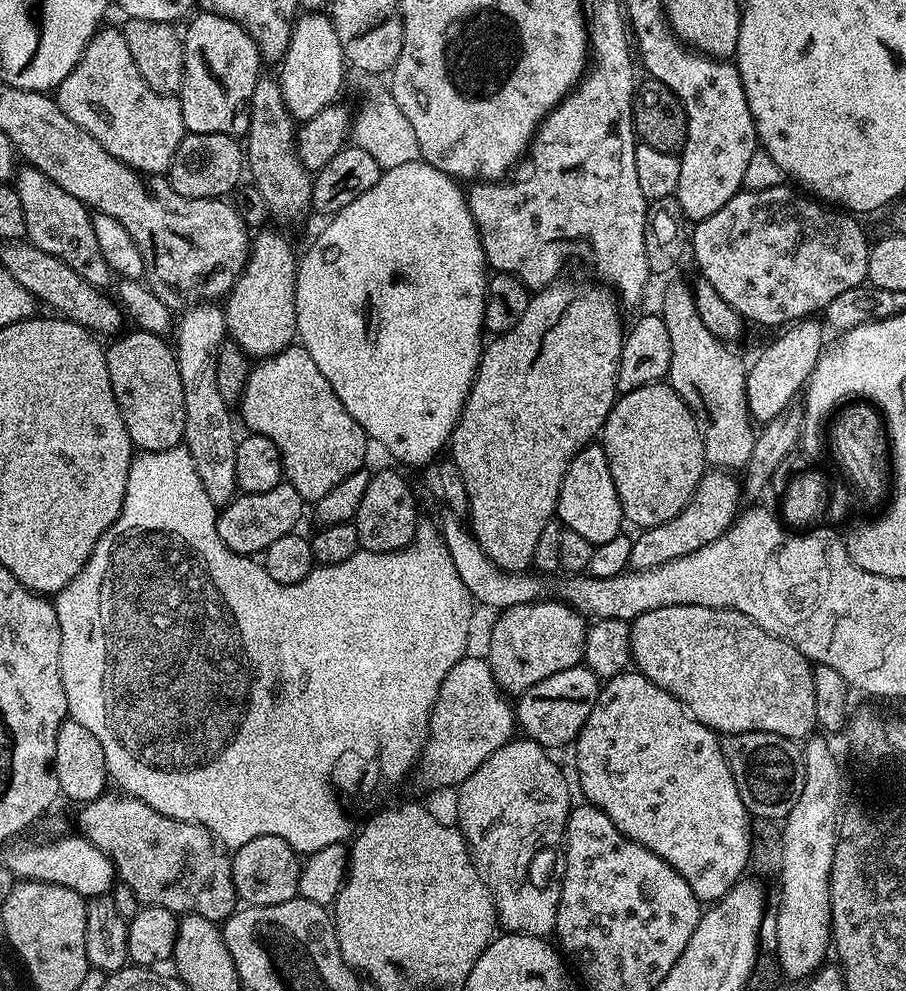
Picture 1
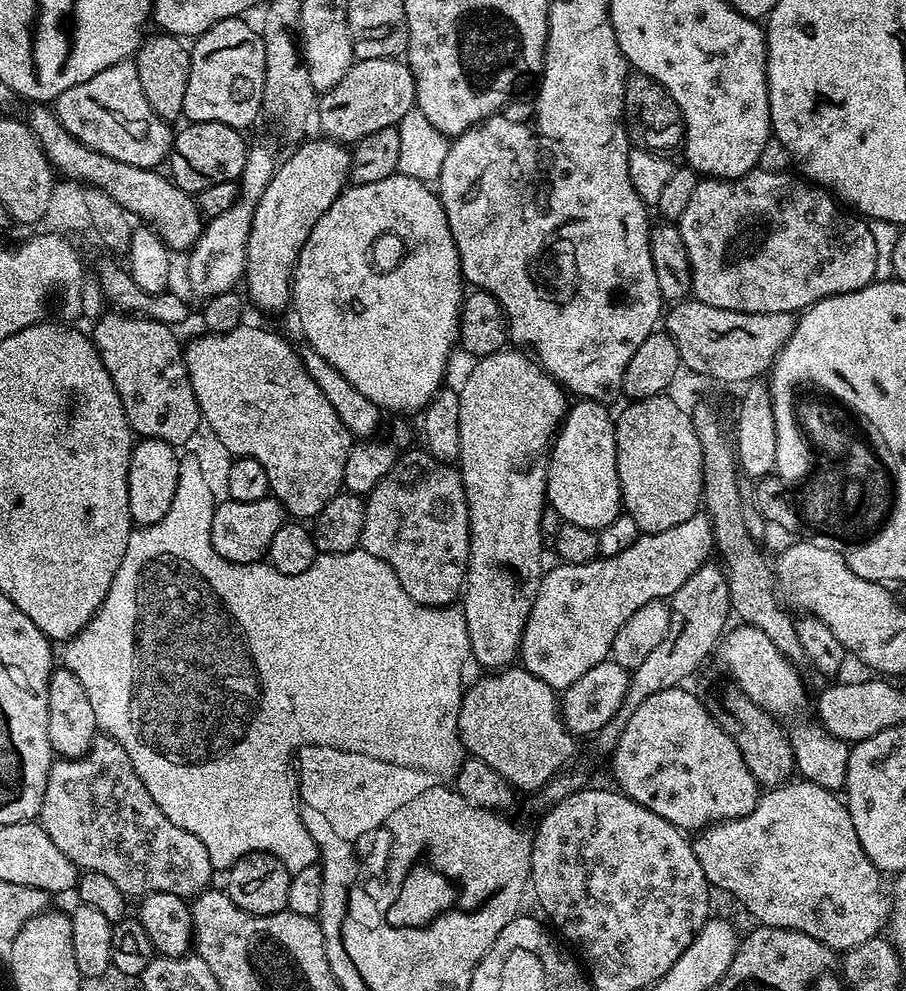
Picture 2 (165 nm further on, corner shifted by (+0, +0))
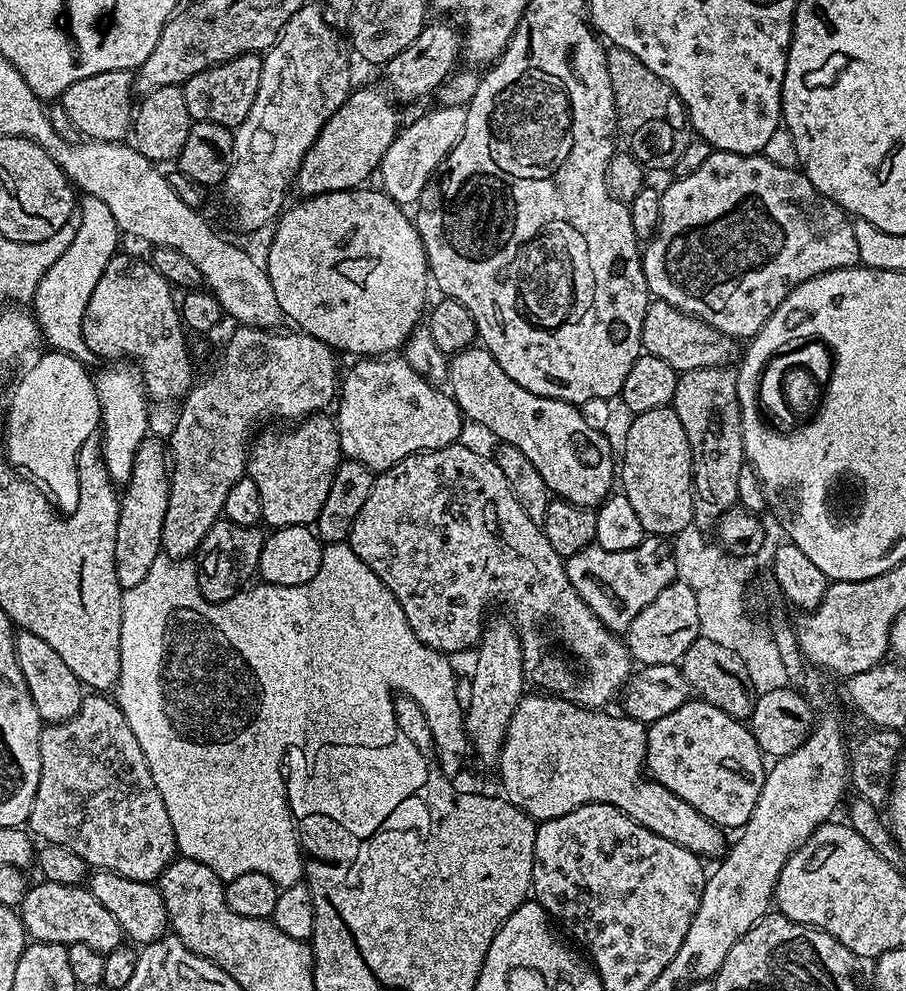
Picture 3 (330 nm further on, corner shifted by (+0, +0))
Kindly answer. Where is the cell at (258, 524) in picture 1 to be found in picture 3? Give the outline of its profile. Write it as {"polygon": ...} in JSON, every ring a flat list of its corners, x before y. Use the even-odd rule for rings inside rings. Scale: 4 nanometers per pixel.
{"polygon":[[223,518,217,520,214,526,210,526,206,538,200,540,200,560,198,559,196,573,202,594,207,600,228,600,257,575,265,537,265,533,260,531,259,527,242,526]]}

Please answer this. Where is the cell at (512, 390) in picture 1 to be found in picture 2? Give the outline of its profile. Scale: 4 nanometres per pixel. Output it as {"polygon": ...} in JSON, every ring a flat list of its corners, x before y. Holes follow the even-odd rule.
{"polygon":[[508,346,502,352,479,357,473,364,476,365,469,370,464,385,458,388,458,471,464,483,468,525,472,531,462,607,470,638,471,659,477,660,484,670,503,670,519,657,526,618,530,618,538,594,542,575,540,547,546,544,540,527,548,495,548,473,542,465,560,425,564,423,570,400,560,383,527,351]]}

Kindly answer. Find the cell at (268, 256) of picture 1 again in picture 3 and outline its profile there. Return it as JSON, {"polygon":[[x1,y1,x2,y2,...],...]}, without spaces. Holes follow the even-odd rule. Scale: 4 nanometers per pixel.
{"polygon":[[359,88,349,92,346,103,331,116,326,126,322,126,318,138,310,150,306,150,306,158,302,158,294,185,295,191,301,192,301,197,361,187,367,181,364,179,379,169,386,150,390,150,390,142,394,142,402,127,397,105,387,91]]}

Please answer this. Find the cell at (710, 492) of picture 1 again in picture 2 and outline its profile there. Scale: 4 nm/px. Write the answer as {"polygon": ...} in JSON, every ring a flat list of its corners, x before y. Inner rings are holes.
{"polygon":[[698,514,694,518,686,518,686,522,682,522,678,526,670,526,670,530,641,534,634,542,634,546,630,546,630,550,622,550,622,554,597,558,585,564,557,563,557,568,552,568,549,572,547,569,540,577,538,594,534,598,534,606,530,610,530,618,526,618,526,626,522,634,518,657,519,663,527,672,534,674,534,678,542,678,542,682,546,682,546,686,557,690,574,686,574,682,578,682,578,678,582,678,582,674,586,674,586,670,594,670,594,666,598,666,602,661,611,657,614,634,618,634,618,630,622,630,622,622,626,622,626,618,630,618,630,614,634,614,634,610,642,610,642,606,646,606,655,600,667,601,695,571,698,571,702,565,709,563,711,556,708,555,713,555,713,552,712,524,709,522,707,515]]}

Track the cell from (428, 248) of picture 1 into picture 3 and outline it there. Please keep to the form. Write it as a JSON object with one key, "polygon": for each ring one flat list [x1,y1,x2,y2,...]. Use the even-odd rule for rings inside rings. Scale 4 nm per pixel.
{"polygon":[[369,186,349,188,346,192,327,192,321,196,309,196,301,199,301,204,289,207,275,221,276,233,268,244,268,260,266,259,266,271,270,278,270,286,274,286,274,295,278,298,278,306,285,317,293,320,295,327,306,336,313,336,322,342,326,342,337,353,353,352,353,357,376,358,381,354,392,354,395,350,403,349,408,343,408,335,421,323,426,312,428,300,428,288,430,289,430,273,426,250,422,244,422,238,418,234,413,217,408,216,401,205,395,204,382,190,376,192]]}

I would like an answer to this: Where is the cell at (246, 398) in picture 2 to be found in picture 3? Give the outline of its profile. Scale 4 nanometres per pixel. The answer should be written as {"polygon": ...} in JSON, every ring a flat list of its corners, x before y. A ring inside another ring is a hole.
{"polygon":[[331,415,305,416,289,428,289,432,261,431,248,454,246,475,258,486,258,494,262,494,263,523,272,530,315,525,342,459,336,421]]}

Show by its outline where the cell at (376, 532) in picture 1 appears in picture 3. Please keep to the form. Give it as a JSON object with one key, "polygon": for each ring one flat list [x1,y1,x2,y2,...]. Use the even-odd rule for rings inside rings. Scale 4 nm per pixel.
{"polygon":[[464,442,448,444,438,450,410,454,406,458,402,458,402,462,379,473,373,479,370,498,366,498,362,510,358,510,358,518,354,518,354,526,350,530,346,543,352,547,354,554,358,554,358,558,362,558,362,562,366,562,366,566,370,566,370,570,374,570,374,574,378,574,378,578,382,578,382,582,390,590,390,594,394,594,394,598,398,598,398,606,402,606,416,637,426,646,433,648,435,652,453,654,452,652,464,652,467,648,469,650,475,649,479,645,480,635,486,627,484,611,497,600,498,603,504,604,505,610,509,612,505,613,516,625,516,631,520,633,520,645,524,651,525,677,531,683,533,680,540,687,537,689,541,693,549,696,561,696,563,700,569,700,580,708,604,710,609,707,607,704,616,695,617,699,625,691,626,685,633,675,634,661,631,654,628,653,627,643,617,633,611,632,592,613,590,606,586,606,586,602,580,597,578,590,574,590,564,569,565,557,559,556,554,550,554,546,550,546,543,527,532,521,526,514,526,510,522,510,518,498,514,498,514,494,510,490,510,482,506,478,506,474,502,474,502,470,498,470,495,459,491,455,483,456,482,453,467,448]]}

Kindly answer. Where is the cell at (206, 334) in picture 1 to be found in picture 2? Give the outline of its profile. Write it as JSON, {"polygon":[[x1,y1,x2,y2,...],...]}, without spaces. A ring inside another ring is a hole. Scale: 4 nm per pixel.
{"polygon":[[253,143,248,149,246,166,240,179,240,194,234,206,226,210,226,214,211,217,203,225,200,237,192,245,188,256,188,288,194,295,200,296,201,301,210,299,223,292,233,291,241,283,244,267,246,266,246,242,250,238,250,226,254,218,254,210,258,206,258,198,266,190,270,178,278,167,278,156,264,144]]}

